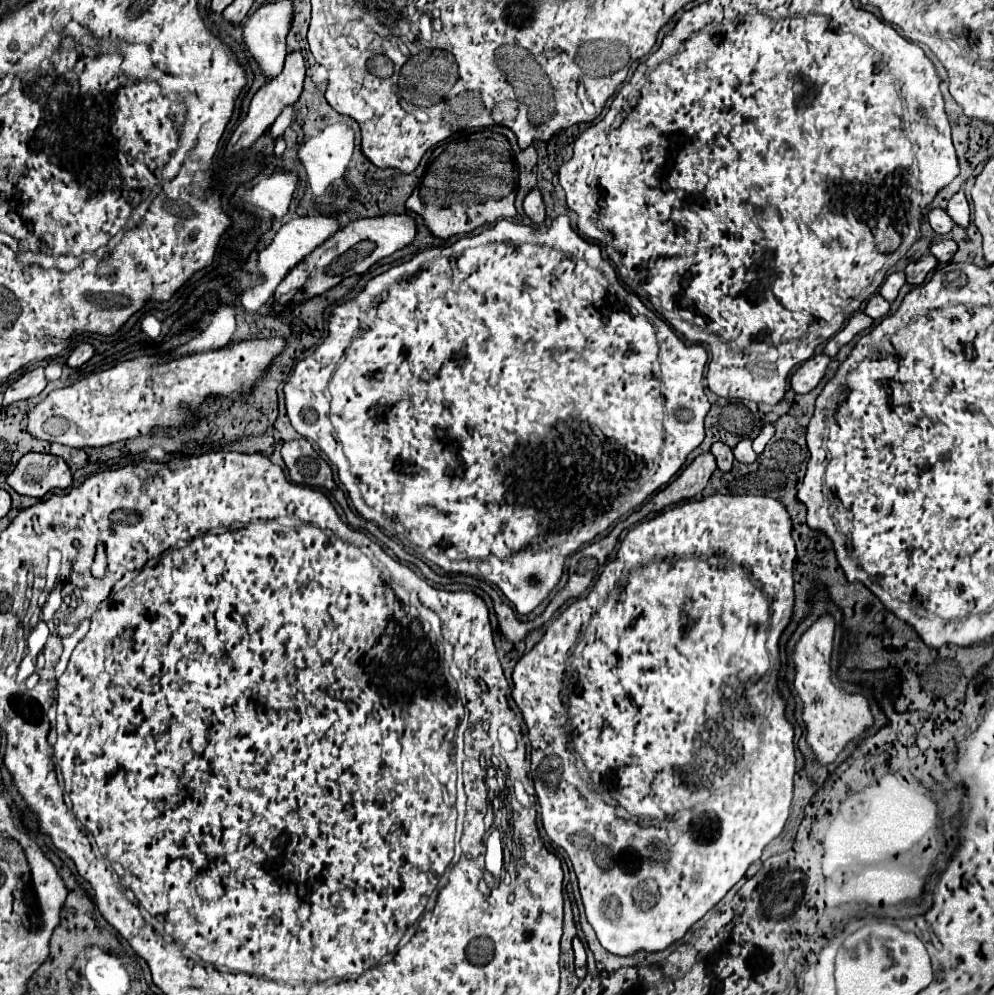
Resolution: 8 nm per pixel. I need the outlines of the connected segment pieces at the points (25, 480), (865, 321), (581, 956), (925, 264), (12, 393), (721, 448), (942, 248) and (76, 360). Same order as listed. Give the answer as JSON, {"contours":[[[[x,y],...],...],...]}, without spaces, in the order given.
{"contours":[[[[28,452],[8,476],[8,484],[18,494],[42,498],[50,490],[68,488],[72,484],[72,472],[58,456]]],[[[864,312],[854,314],[854,316],[850,318],[850,322],[848,322],[834,338],[828,340],[828,344],[826,344],[826,348],[824,348],[824,354],[828,354],[828,356],[834,358],[844,344],[848,344],[854,336],[862,334],[864,330],[868,330],[868,328],[872,328],[872,326],[874,326],[874,320],[868,318]]],[[[574,936],[572,944],[574,944],[574,954],[576,954],[576,976],[584,978],[586,976],[586,952],[584,952],[584,946],[582,946],[578,936]]],[[[924,254],[918,262],[910,262],[908,266],[906,266],[906,282],[910,282],[910,284],[914,284],[914,286],[918,286],[918,284],[922,284],[924,280],[926,280],[926,276],[934,270],[938,266],[938,262],[936,262],[936,258],[932,258],[932,254]]],[[[38,366],[32,372],[26,372],[22,378],[18,378],[16,382],[12,382],[6,392],[4,392],[4,406],[18,402],[18,400],[26,400],[32,396],[38,396],[46,386],[46,378],[44,378],[44,368]]],[[[716,442],[710,450],[714,456],[716,456],[716,462],[718,462],[718,468],[722,472],[728,472],[732,468],[732,462],[734,462],[734,454],[732,454],[732,448],[726,446],[724,442]]],[[[940,240],[940,242],[936,242],[932,248],[930,248],[930,252],[938,258],[938,262],[950,262],[952,260],[952,256],[956,254],[956,250],[958,250],[958,244],[954,242],[954,240]]],[[[82,342],[82,344],[78,344],[74,350],[72,350],[72,354],[68,356],[68,366],[70,368],[78,368],[78,366],[82,366],[84,362],[88,362],[90,358],[94,356],[94,346],[92,344],[88,344],[88,342]]]]}

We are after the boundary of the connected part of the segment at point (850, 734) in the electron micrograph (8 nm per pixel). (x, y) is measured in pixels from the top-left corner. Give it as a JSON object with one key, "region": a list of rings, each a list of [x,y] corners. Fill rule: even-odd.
{"region":[[[826,612],[822,616],[818,616],[818,620],[800,636],[800,640],[794,646],[794,664],[796,664],[796,668],[794,668],[794,690],[802,700],[802,720],[806,724],[806,744],[812,748],[812,754],[814,754],[814,758],[820,766],[832,764],[850,740],[862,736],[874,724],[874,716],[872,716],[868,698],[862,692],[852,694],[844,688],[838,688],[832,682],[830,658],[832,658],[835,628],[834,616],[830,612]]]}

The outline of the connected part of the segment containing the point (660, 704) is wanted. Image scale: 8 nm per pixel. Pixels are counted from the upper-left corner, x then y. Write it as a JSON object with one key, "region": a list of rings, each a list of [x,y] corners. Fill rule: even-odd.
{"region":[[[716,494],[716,496],[710,496],[710,498],[704,498],[704,500],[696,500],[696,502],[686,502],[686,504],[682,504],[682,506],[676,506],[676,508],[667,508],[660,516],[656,516],[656,518],[650,518],[650,520],[644,520],[644,522],[640,522],[638,526],[634,526],[634,530],[632,532],[628,532],[628,536],[626,536],[626,540],[624,542],[620,542],[620,550],[618,550],[618,556],[616,556],[616,560],[614,562],[608,562],[608,566],[604,568],[604,572],[600,574],[600,578],[598,578],[598,582],[596,582],[596,586],[584,596],[584,598],[580,598],[580,600],[576,600],[576,602],[572,602],[554,622],[550,622],[550,626],[546,628],[546,634],[542,636],[542,640],[528,652],[528,654],[524,654],[520,660],[518,660],[518,664],[516,664],[516,668],[514,668],[514,674],[512,674],[512,678],[514,678],[514,690],[512,690],[512,696],[514,696],[514,700],[516,700],[516,704],[518,704],[518,708],[522,710],[522,716],[524,716],[524,720],[526,720],[526,726],[528,726],[528,738],[530,738],[530,742],[532,742],[532,752],[530,752],[530,756],[532,756],[532,780],[534,780],[534,788],[536,788],[536,796],[538,796],[538,802],[540,802],[540,808],[542,808],[542,822],[544,822],[544,830],[546,830],[546,836],[550,838],[550,842],[554,844],[554,846],[560,846],[560,848],[564,848],[566,852],[568,852],[568,856],[570,856],[570,860],[572,860],[572,866],[574,866],[574,870],[576,870],[576,876],[578,876],[578,884],[580,884],[580,894],[582,894],[582,902],[584,902],[584,908],[586,908],[586,918],[588,918],[588,922],[590,922],[590,926],[594,928],[594,932],[596,932],[596,936],[598,936],[598,940],[600,940],[600,944],[608,950],[608,952],[612,952],[612,954],[620,954],[620,956],[626,956],[626,954],[634,954],[634,952],[638,952],[638,950],[648,950],[648,952],[658,952],[658,950],[664,950],[664,948],[668,948],[672,942],[676,942],[676,940],[680,940],[690,928],[692,928],[692,924],[694,922],[698,922],[710,908],[714,908],[724,896],[726,896],[726,892],[746,874],[746,870],[748,870],[748,866],[752,864],[752,862],[756,862],[758,858],[760,858],[760,854],[762,854],[762,850],[764,850],[764,846],[768,844],[768,842],[772,842],[782,830],[784,830],[784,824],[786,824],[786,820],[788,820],[788,814],[790,814],[790,800],[792,800],[792,778],[794,778],[794,742],[792,742],[792,738],[794,738],[794,728],[792,728],[792,724],[784,718],[784,700],[780,700],[778,696],[776,696],[776,685],[778,684],[779,676],[777,670],[780,669],[780,663],[778,662],[779,654],[778,654],[778,643],[781,634],[786,628],[786,624],[788,624],[788,612],[792,614],[792,604],[794,604],[794,594],[792,594],[792,588],[794,588],[794,580],[792,580],[792,564],[794,564],[794,558],[796,558],[796,548],[794,548],[794,540],[792,540],[792,522],[790,522],[790,516],[788,516],[788,512],[786,512],[786,508],[778,502],[778,500],[774,500],[774,498],[770,498],[770,496],[722,496],[722,494]],[[570,654],[572,654],[572,660],[570,660],[570,672],[568,672],[568,676],[566,676],[566,686],[572,686],[572,688],[582,688],[582,692],[578,694],[578,696],[572,696],[570,700],[568,700],[568,710],[566,710],[566,704],[562,702],[562,684],[564,684],[564,668],[566,668],[566,660],[570,658]],[[568,712],[570,712],[570,722],[572,722],[572,730],[570,730],[570,736],[572,736],[572,748],[578,752],[578,756],[584,760],[584,764],[586,764],[586,768],[590,770],[590,772],[596,772],[596,774],[600,774],[600,776],[604,776],[604,778],[612,778],[614,780],[614,784],[610,784],[610,788],[614,790],[614,798],[618,800],[618,804],[620,806],[624,806],[628,812],[632,812],[632,816],[636,816],[636,818],[640,818],[642,822],[648,822],[648,820],[664,820],[664,818],[668,818],[668,816],[672,816],[672,814],[676,814],[676,812],[680,812],[680,810],[684,810],[684,808],[692,808],[694,804],[698,804],[700,802],[700,806],[694,806],[692,810],[688,810],[688,812],[684,812],[684,814],[676,814],[676,818],[668,818],[668,822],[660,822],[660,824],[656,824],[656,826],[644,826],[644,824],[640,824],[640,822],[634,822],[634,820],[624,820],[624,818],[620,818],[618,814],[616,814],[616,806],[612,806],[612,804],[606,804],[604,800],[602,800],[602,796],[596,792],[596,790],[592,790],[592,788],[588,788],[588,780],[582,780],[582,776],[580,776],[580,772],[578,772],[578,768],[576,768],[576,756],[574,756],[574,752],[572,752],[572,748],[570,748],[570,742],[568,742]],[[712,792],[720,792],[720,796],[716,796],[716,798],[710,798],[708,802],[702,802],[702,800],[706,800],[706,796],[708,794],[712,794]]]}

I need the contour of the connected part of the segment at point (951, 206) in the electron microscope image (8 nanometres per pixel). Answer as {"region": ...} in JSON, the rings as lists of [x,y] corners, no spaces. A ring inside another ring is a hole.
{"region":[[[964,190],[956,192],[956,194],[950,198],[946,212],[950,214],[950,218],[952,218],[956,224],[968,226],[968,220],[970,220],[970,204],[968,204],[968,200],[966,200]]]}

